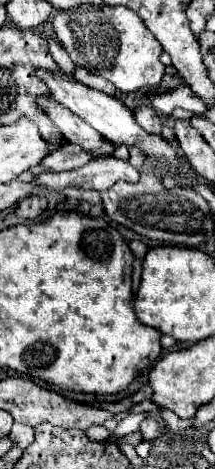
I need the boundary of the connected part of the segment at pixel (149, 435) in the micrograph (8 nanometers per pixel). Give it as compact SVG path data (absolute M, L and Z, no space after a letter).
M146 417L144 421L142 421L142 425L140 425L140 431L142 431L142 435L144 435L144 439L154 439L154 437L158 437L158 435L162 435L162 433L166 433L168 431L168 427L162 427L154 417Z

